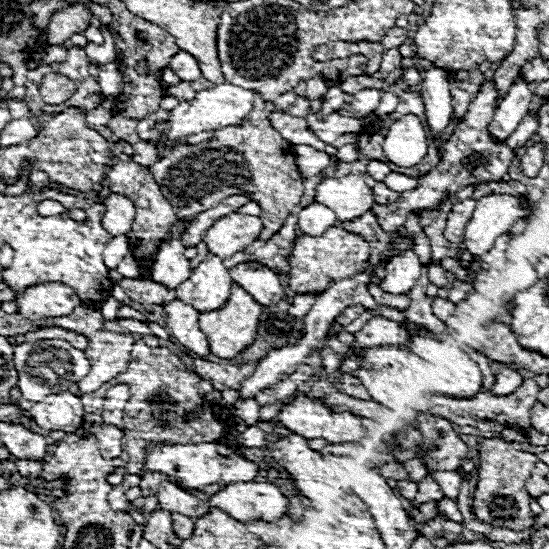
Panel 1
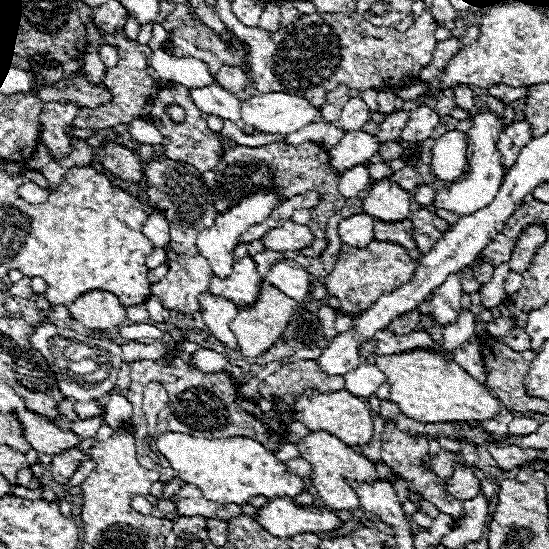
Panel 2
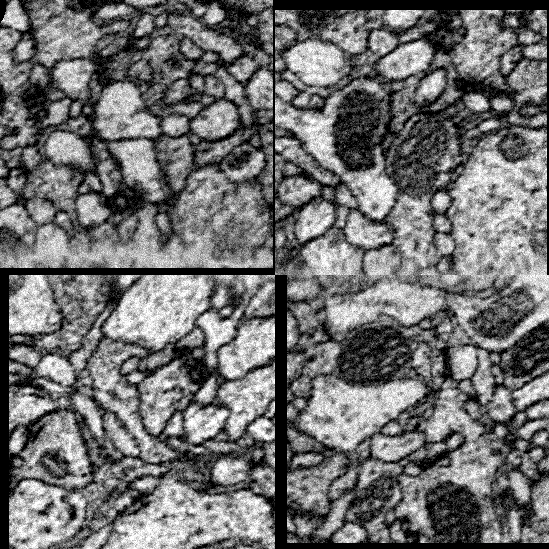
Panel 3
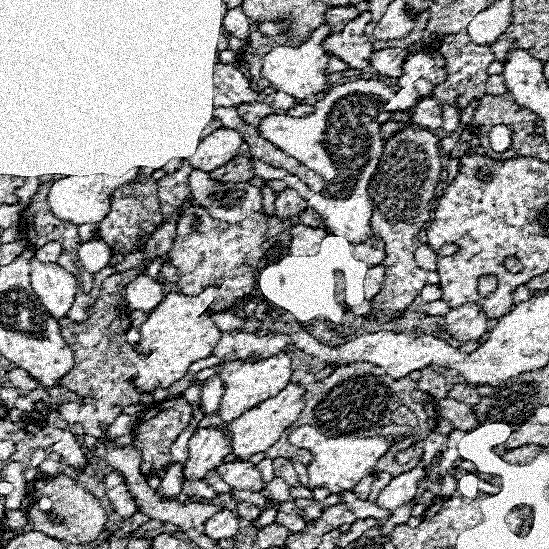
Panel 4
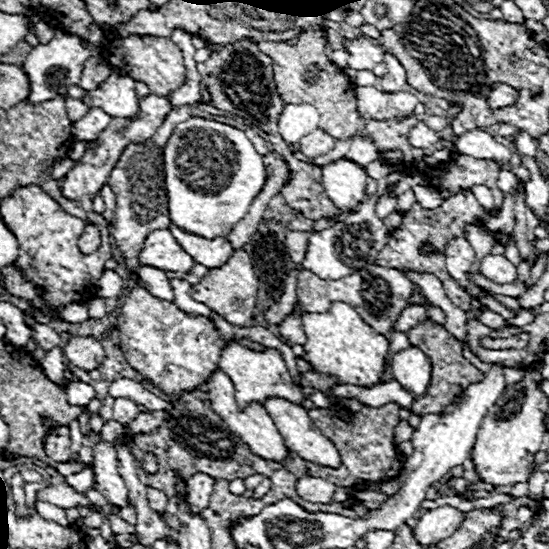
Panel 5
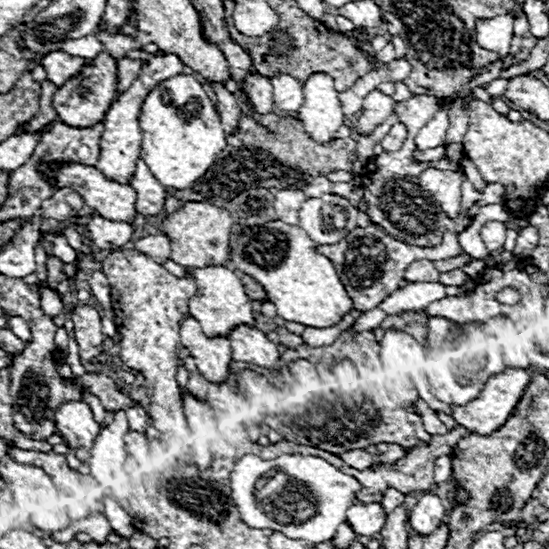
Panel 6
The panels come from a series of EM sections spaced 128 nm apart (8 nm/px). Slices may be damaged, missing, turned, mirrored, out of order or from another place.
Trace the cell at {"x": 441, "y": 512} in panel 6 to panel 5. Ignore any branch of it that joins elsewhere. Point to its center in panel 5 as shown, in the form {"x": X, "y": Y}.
{"x": 439, "y": 524}

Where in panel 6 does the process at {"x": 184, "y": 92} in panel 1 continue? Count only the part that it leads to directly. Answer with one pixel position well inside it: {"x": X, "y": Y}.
{"x": 60, "y": 66}

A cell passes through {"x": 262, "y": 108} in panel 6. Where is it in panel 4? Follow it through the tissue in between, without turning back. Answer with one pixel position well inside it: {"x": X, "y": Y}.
{"x": 224, "y": 86}

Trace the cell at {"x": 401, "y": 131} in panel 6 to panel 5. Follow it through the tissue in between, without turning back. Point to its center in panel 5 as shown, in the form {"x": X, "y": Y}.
{"x": 406, "y": 201}

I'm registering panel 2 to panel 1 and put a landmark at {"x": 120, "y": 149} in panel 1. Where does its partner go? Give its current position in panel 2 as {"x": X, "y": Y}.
{"x": 166, "y": 154}

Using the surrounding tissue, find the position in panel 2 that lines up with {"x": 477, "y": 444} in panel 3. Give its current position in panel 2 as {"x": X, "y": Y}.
{"x": 95, "y": 489}

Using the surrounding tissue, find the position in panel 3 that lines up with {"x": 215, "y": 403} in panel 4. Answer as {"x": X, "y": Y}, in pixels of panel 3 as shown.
{"x": 224, "y": 354}

